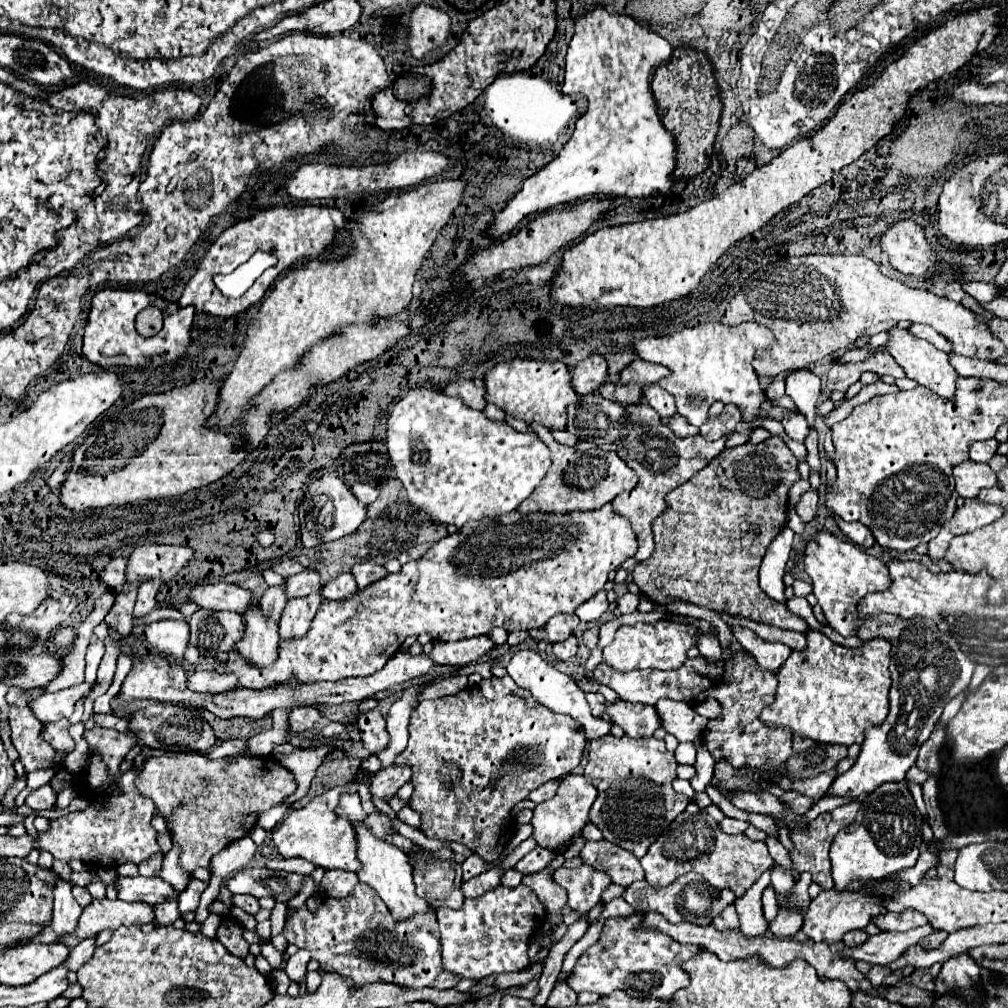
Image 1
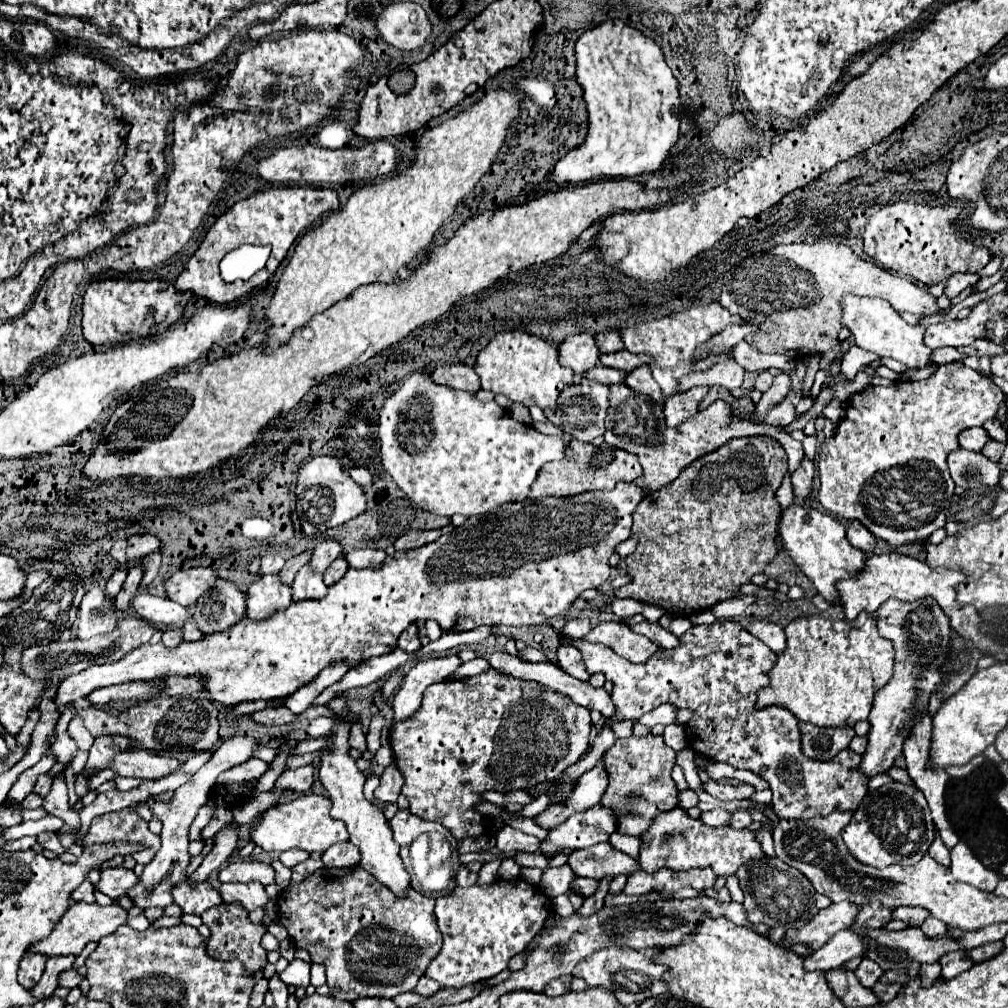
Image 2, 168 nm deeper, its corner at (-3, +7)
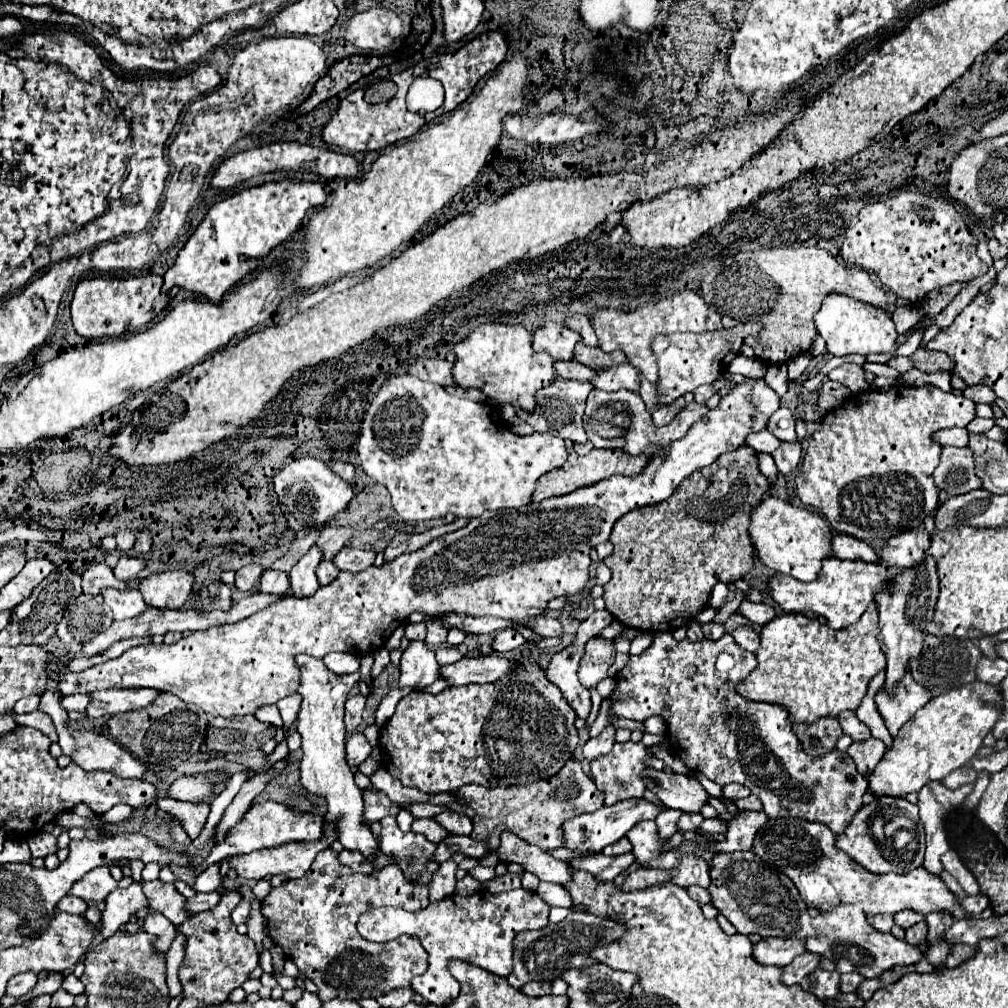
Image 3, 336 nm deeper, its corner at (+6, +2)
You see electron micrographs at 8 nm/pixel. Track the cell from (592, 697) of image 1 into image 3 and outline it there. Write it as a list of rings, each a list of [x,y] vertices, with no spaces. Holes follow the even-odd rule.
[[[592,637],[586,643],[586,653],[580,661],[580,669],[578,669],[580,683],[590,689],[596,683],[600,683],[602,679],[606,679],[614,657],[616,657],[614,641],[602,639],[602,637]]]

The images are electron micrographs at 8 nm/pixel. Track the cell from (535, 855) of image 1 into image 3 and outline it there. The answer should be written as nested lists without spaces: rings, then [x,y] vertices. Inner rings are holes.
[[[628,799],[628,801],[618,801],[616,805],[610,805],[610,807],[602,807],[596,813],[584,813],[584,815],[572,817],[562,825],[564,847],[568,847],[572,851],[578,851],[578,853],[588,853],[588,851],[598,853],[606,845],[612,845],[620,837],[624,837],[638,821],[656,819],[660,811],[662,811],[660,805],[650,803],[646,799]]]

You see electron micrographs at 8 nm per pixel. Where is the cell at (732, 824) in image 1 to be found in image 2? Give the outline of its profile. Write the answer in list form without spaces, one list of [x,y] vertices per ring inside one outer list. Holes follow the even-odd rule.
[[[721,808],[701,814],[701,822],[705,822],[707,826],[725,826],[729,822],[729,818],[731,818],[731,812],[721,810]]]

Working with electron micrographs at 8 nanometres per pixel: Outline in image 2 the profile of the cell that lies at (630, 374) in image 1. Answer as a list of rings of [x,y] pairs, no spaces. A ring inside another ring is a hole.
[[[619,350],[619,352],[613,352],[613,354],[601,354],[599,362],[603,366],[609,366],[609,368],[619,368],[623,372],[631,372],[633,368],[647,364],[649,356],[647,354],[633,354],[629,350]]]

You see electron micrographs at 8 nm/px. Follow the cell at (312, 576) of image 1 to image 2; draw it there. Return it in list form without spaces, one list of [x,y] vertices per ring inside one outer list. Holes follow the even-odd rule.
[[[327,538],[327,540],[321,540],[315,550],[313,550],[313,556],[311,556],[311,562],[313,564],[313,570],[317,572],[325,572],[325,568],[343,554],[343,548],[341,544],[335,540],[335,538]]]

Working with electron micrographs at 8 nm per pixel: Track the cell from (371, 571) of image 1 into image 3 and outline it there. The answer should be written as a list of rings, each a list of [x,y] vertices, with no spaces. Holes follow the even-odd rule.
[[[344,547],[336,557],[334,557],[334,565],[342,571],[350,571],[350,573],[358,573],[366,567],[370,567],[376,559],[374,551],[364,551],[364,549],[354,549],[354,547]]]

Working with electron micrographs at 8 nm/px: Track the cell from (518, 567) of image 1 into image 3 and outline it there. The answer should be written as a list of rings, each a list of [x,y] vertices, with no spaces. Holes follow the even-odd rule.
[[[748,379],[742,385],[736,385],[730,393],[726,393],[716,409],[710,409],[698,423],[692,425],[684,439],[670,443],[670,447],[654,457],[648,467],[634,477],[616,475],[596,485],[576,489],[568,495],[550,497],[540,503],[528,503],[520,509],[500,509],[482,513],[476,519],[470,519],[466,527],[442,535],[428,543],[418,551],[404,553],[394,561],[386,561],[382,567],[368,567],[360,573],[340,571],[336,581],[326,587],[320,587],[314,595],[296,599],[286,597],[270,607],[250,615],[244,621],[218,625],[204,631],[194,631],[182,637],[174,645],[138,645],[128,649],[116,659],[94,665],[80,673],[66,673],[60,679],[60,693],[94,693],[102,689],[126,689],[126,687],[152,687],[158,691],[168,691],[180,697],[184,703],[192,703],[208,715],[220,717],[236,717],[236,715],[252,715],[258,707],[278,703],[282,697],[296,693],[300,685],[300,669],[296,669],[296,655],[308,653],[316,659],[324,659],[330,651],[352,653],[356,657],[372,655],[382,649],[388,637],[394,633],[398,625],[402,625],[410,613],[418,611],[426,619],[442,619],[446,613],[474,615],[474,617],[502,617],[510,621],[530,621],[542,615],[548,607],[548,601],[554,597],[568,597],[574,593],[582,593],[584,585],[590,579],[590,551],[596,549],[598,543],[608,541],[614,523],[632,509],[660,503],[672,495],[672,491],[686,479],[692,471],[702,469],[716,461],[718,455],[734,451],[744,445],[744,439],[754,433],[766,429],[768,419],[780,407],[780,397],[762,381]]]

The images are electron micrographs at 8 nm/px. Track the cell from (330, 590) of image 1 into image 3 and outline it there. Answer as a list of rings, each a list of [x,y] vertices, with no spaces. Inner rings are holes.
[[[322,561],[322,563],[318,565],[318,571],[316,571],[320,585],[328,585],[328,583],[332,583],[332,581],[336,579],[338,571],[340,571],[340,569],[336,569],[336,565],[334,565],[332,561]]]

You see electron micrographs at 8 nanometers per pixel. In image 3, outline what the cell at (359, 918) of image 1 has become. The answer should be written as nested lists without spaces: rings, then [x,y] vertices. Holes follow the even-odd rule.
[[[332,849],[320,851],[312,867],[306,871],[302,879],[290,879],[288,883],[280,887],[272,887],[272,891],[266,895],[266,899],[262,901],[262,915],[268,919],[266,927],[268,927],[270,939],[282,947],[284,955],[290,957],[310,981],[316,983],[318,997],[322,1001],[328,1001],[328,999],[356,999],[358,1001],[366,997],[378,999],[380,995],[390,993],[392,989],[410,987],[410,979],[416,975],[422,975],[428,967],[428,953],[420,945],[420,939],[412,935],[402,935],[388,943],[374,943],[358,935],[356,921],[362,915],[362,911],[385,905],[404,907],[406,911],[420,911],[430,903],[428,887],[412,885],[402,875],[396,863],[390,863],[384,869],[380,869],[378,875],[360,875],[340,865],[338,857],[326,857],[326,855],[338,855],[338,853],[334,853]]]

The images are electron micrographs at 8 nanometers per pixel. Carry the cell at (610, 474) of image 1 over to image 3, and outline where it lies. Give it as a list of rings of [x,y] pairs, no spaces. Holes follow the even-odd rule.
[[[568,445],[568,461],[564,463],[564,467],[548,471],[548,473],[544,473],[544,477],[540,477],[540,481],[536,483],[536,493],[532,495],[532,501],[538,503],[538,501],[548,499],[548,497],[566,495],[566,493],[572,493],[572,491],[576,491],[580,487],[588,487],[588,485],[594,485],[596,481],[608,479],[612,475],[630,475],[630,477],[634,477],[648,463],[648,457],[652,455],[652,451],[654,451],[654,445],[650,449],[646,449],[642,455],[638,455],[638,457],[630,457],[622,449],[614,449],[614,451],[610,451],[610,449],[592,449],[588,455],[580,457]]]

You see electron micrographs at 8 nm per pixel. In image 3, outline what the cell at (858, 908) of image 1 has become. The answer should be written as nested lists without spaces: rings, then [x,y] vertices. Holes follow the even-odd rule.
[[[762,939],[760,943],[754,945],[752,957],[762,963],[762,965],[788,965],[794,957],[800,953],[806,953],[806,941],[800,939]]]

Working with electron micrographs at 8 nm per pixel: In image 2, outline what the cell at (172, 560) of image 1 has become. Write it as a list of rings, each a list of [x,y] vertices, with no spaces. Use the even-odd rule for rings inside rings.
[[[135,534],[135,536],[129,536],[127,538],[129,546],[127,546],[127,558],[129,560],[139,560],[155,550],[159,550],[159,540],[151,534]]]

